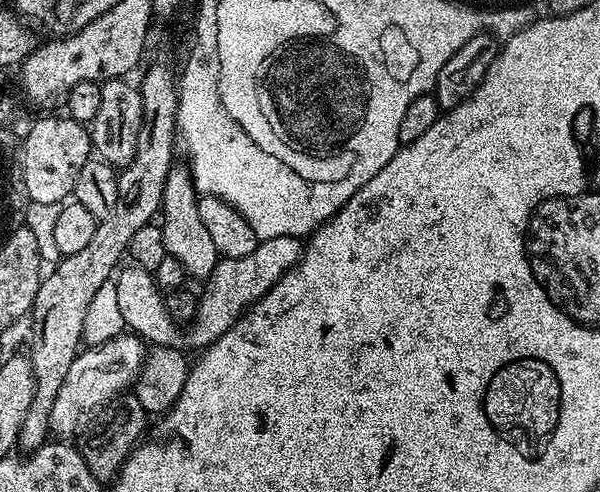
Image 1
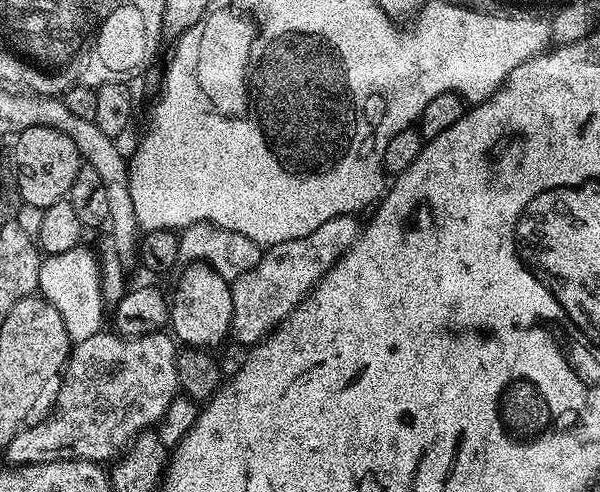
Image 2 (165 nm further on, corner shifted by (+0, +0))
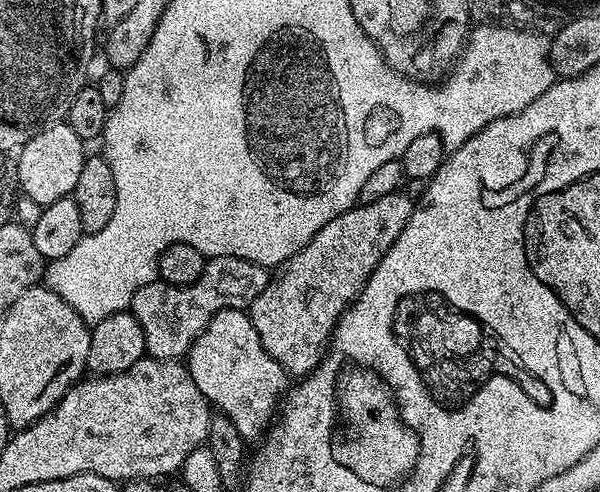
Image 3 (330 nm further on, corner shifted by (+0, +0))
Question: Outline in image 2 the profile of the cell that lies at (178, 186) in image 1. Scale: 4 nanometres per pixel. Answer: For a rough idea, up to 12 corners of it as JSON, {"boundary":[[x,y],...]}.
{"boundary":[[191,265],[171,295],[170,332],[215,350],[229,339],[232,286]]}

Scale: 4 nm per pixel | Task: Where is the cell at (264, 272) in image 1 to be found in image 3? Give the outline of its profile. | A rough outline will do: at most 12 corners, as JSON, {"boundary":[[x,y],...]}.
{"boundary":[[403,191],[326,222],[250,306],[303,378],[394,246]]}

